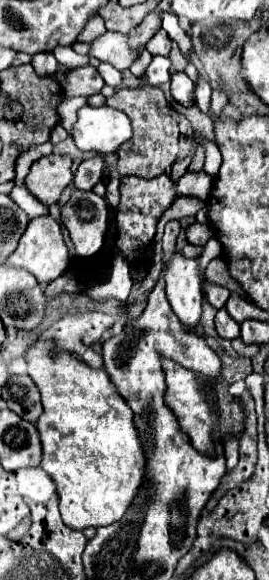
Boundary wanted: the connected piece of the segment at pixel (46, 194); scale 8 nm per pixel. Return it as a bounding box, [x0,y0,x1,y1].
[25,154,73,204]

